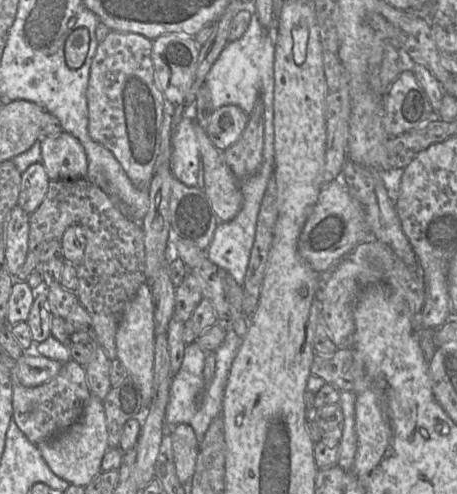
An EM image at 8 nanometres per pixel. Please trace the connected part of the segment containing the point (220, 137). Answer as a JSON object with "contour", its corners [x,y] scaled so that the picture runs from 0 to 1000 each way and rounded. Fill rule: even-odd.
{"contour":[[[516,213],[466,223],[449,261],[455,279],[481,306],[510,294],[534,265],[545,233]]]}

